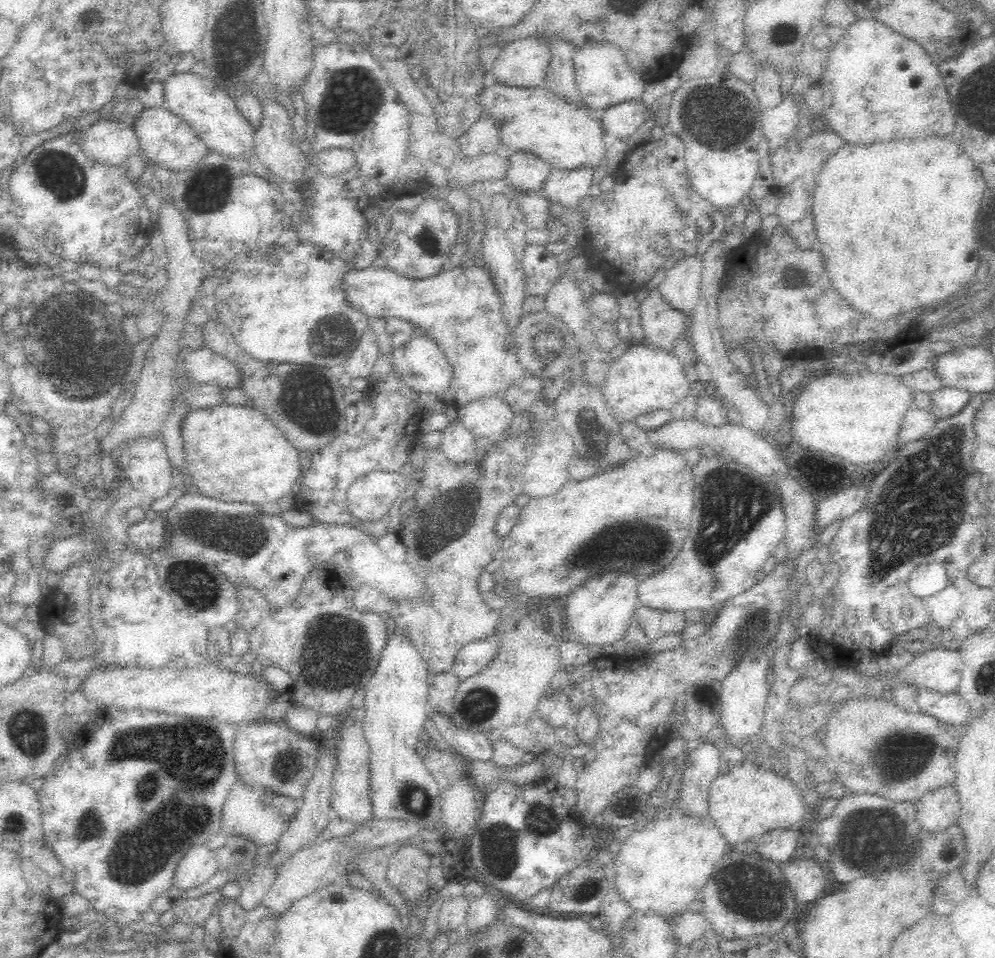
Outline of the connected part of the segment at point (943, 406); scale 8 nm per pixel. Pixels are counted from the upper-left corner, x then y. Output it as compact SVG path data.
M942 386L931 393L930 397L930 410L936 415L937 420L956 416L966 405L978 400L969 390L955 386Z

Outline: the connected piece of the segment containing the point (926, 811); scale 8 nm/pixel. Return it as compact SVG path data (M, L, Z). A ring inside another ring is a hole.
M940 784L938 788L932 788L932 792L926 792L916 802L916 816L918 822L926 830L938 830L948 828L952 822L960 816L960 804L958 792L953 784Z

